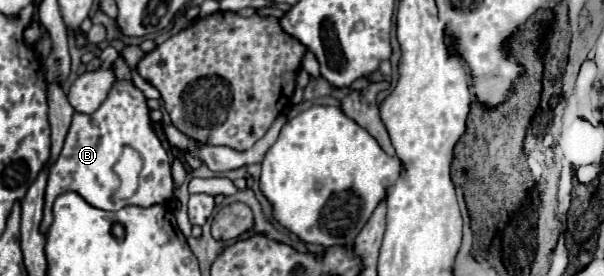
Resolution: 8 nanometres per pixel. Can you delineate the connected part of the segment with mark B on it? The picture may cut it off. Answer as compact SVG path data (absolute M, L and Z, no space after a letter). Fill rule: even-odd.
M116 81L108 99L94 113L90 115L74 113L62 153L50 165L48 171L48 185L44 195L44 217L40 223L42 235L48 231L52 223L52 203L62 191L76 191L92 207L104 211L118 211L128 205L152 207L158 203L166 203L168 199L174 197L174 181L172 181L168 153L162 147L156 133L152 131L146 97L134 83ZM122 145L134 147L142 155L144 167L142 167L138 191L130 199L113 199L114 191L118 189L118 177L112 171L112 167L120 157Z

